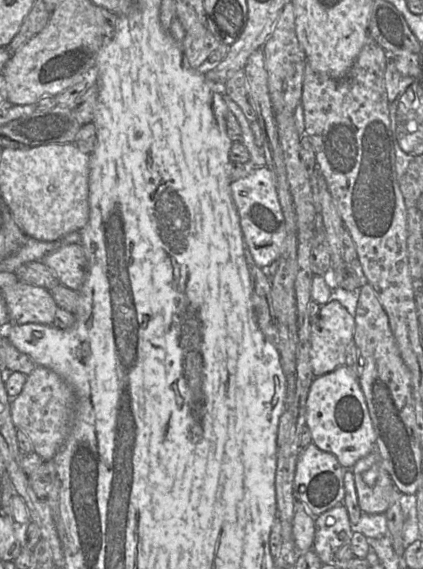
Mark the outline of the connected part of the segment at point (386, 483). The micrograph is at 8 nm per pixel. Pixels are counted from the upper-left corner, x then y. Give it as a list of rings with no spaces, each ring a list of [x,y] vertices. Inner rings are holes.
[[[374,448],[361,458],[351,470],[361,511],[368,514],[385,514],[393,481],[385,470],[377,449]]]

